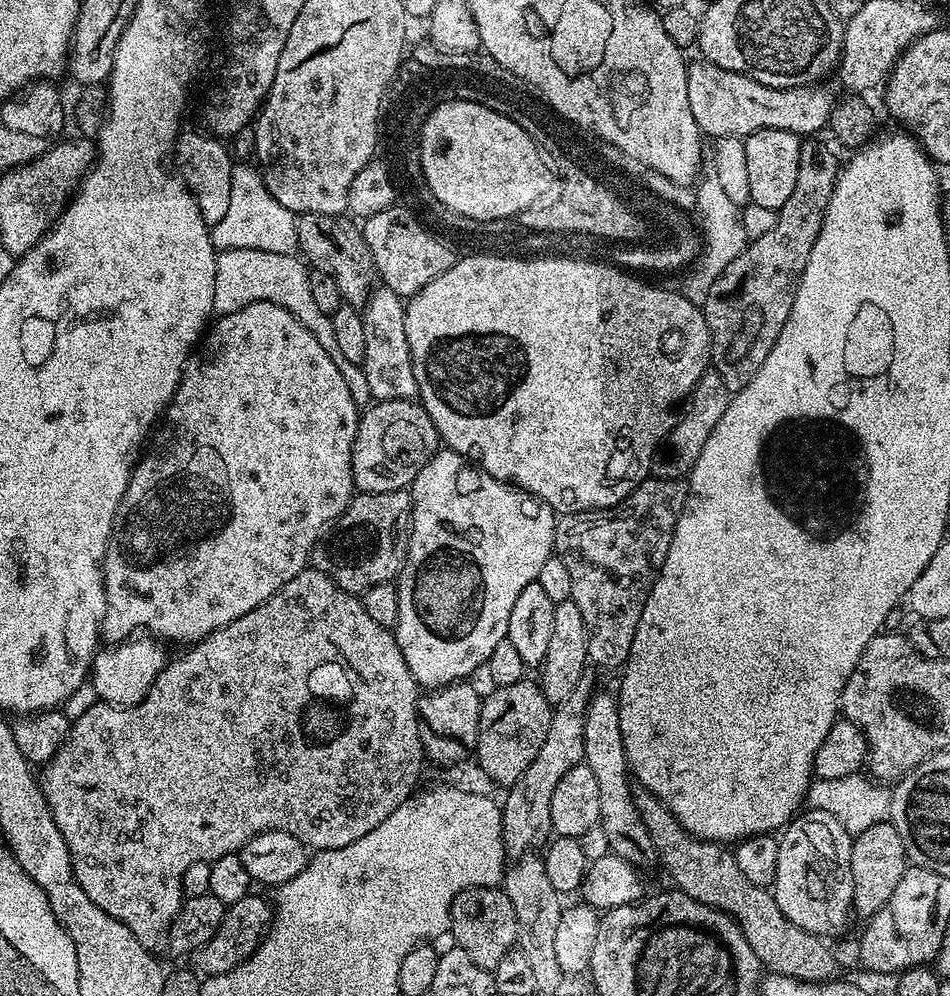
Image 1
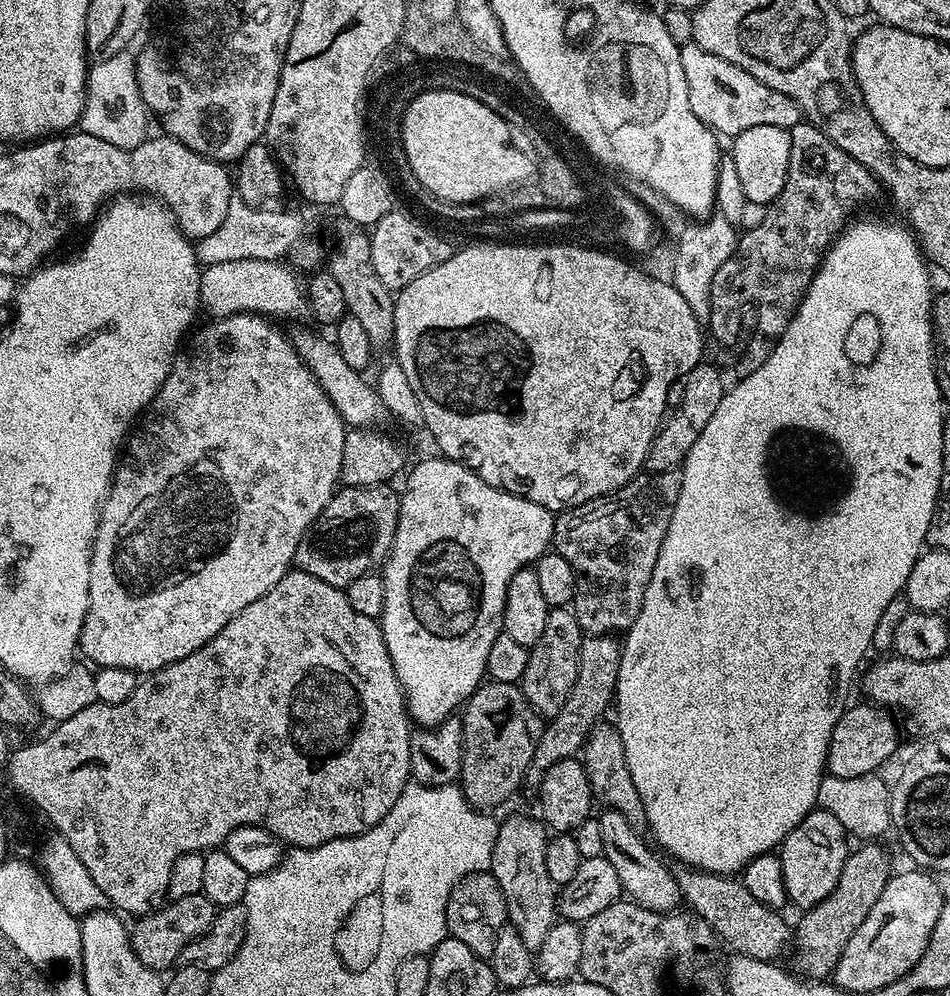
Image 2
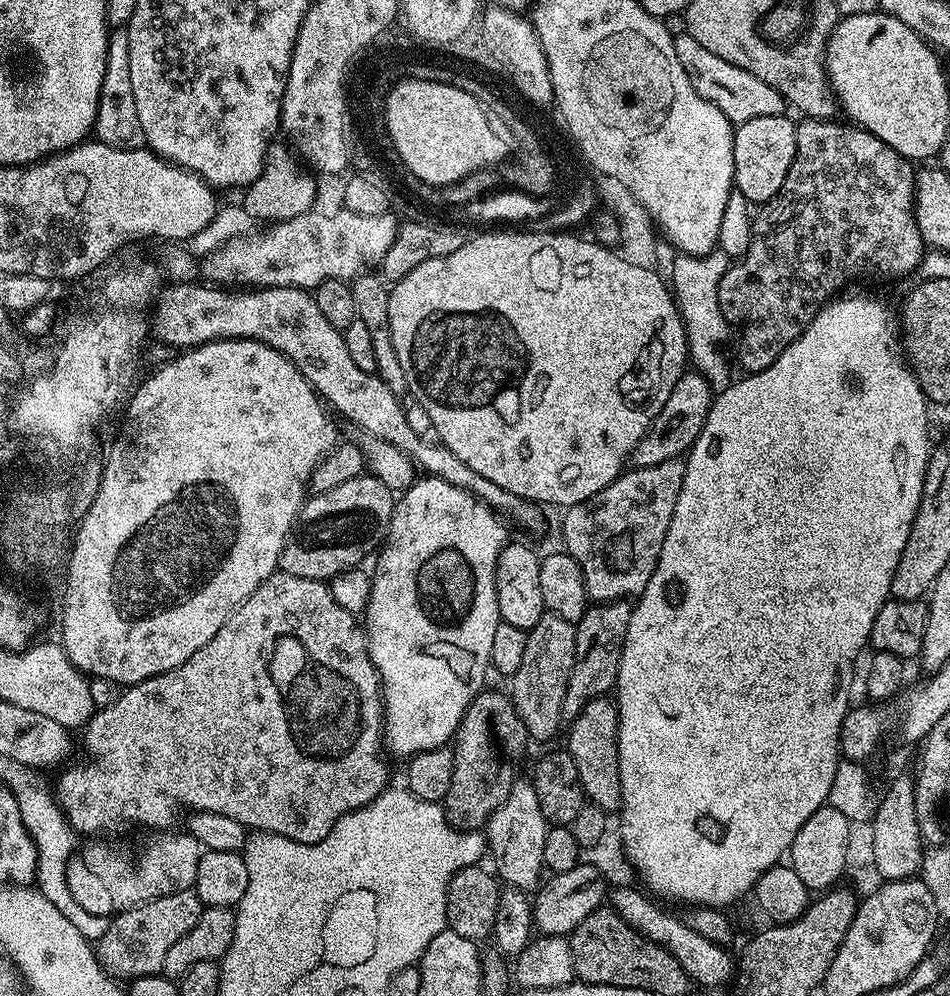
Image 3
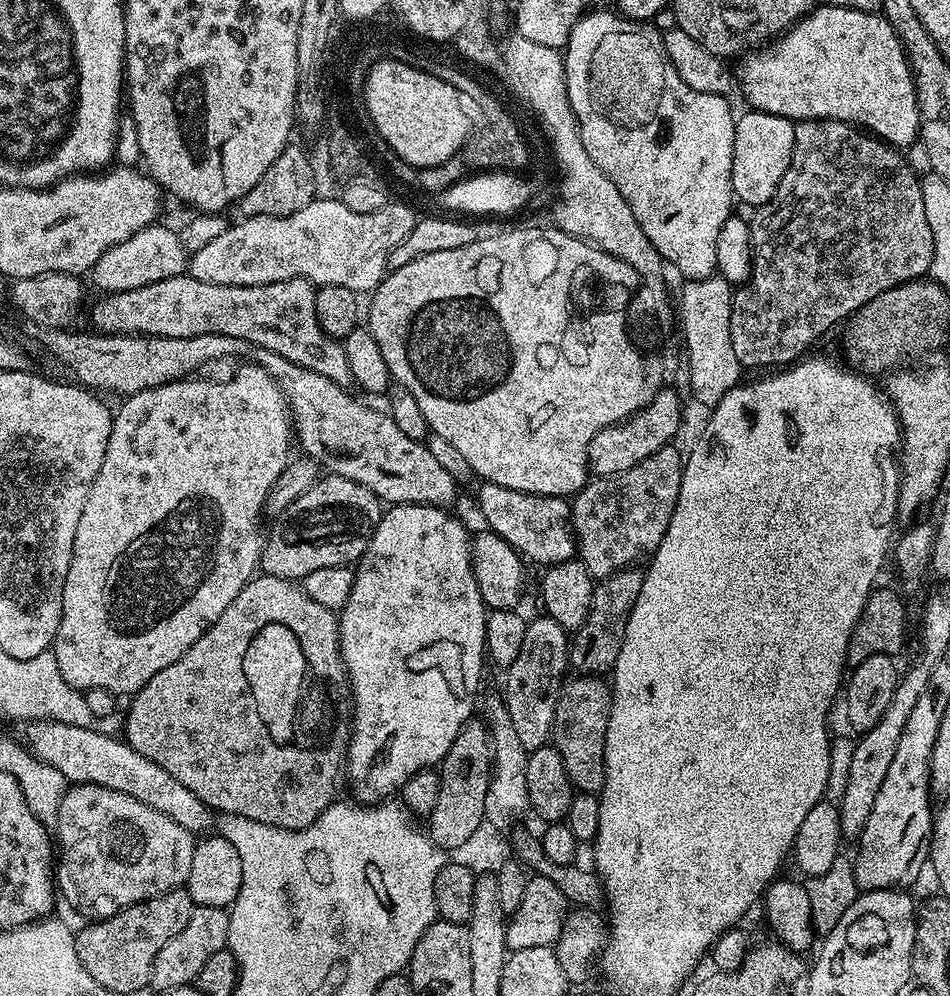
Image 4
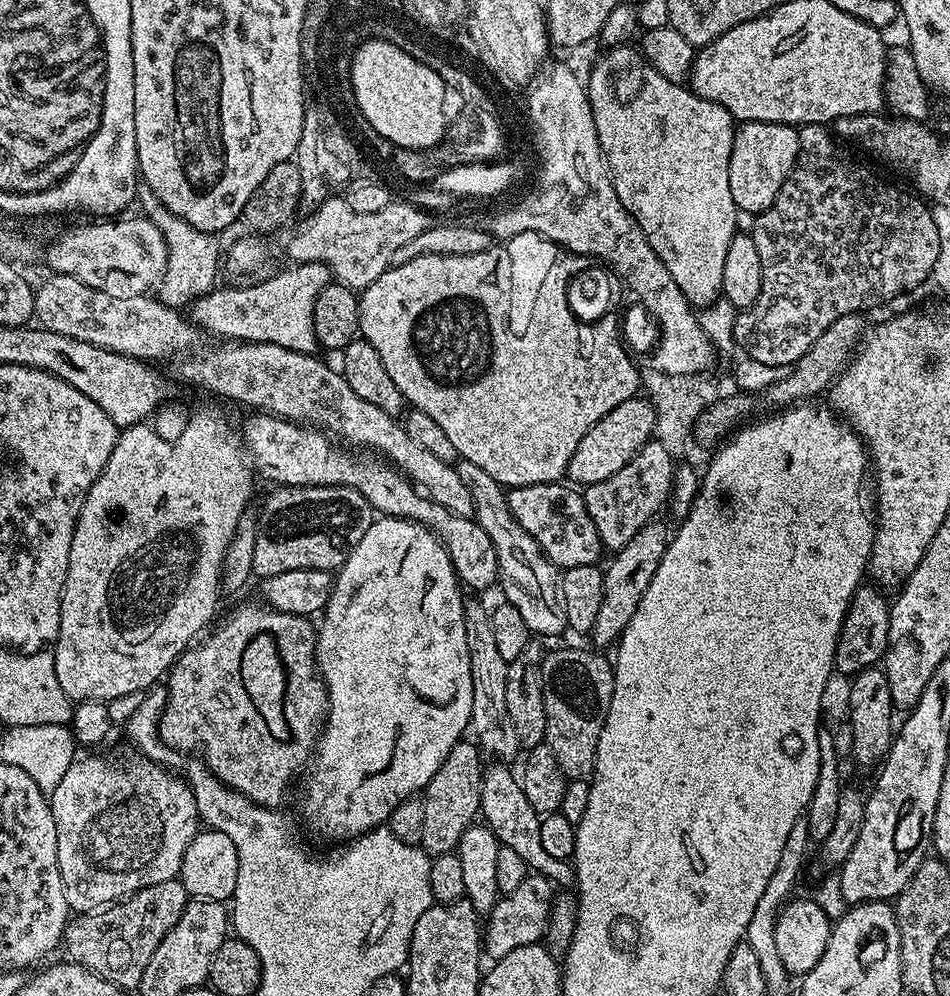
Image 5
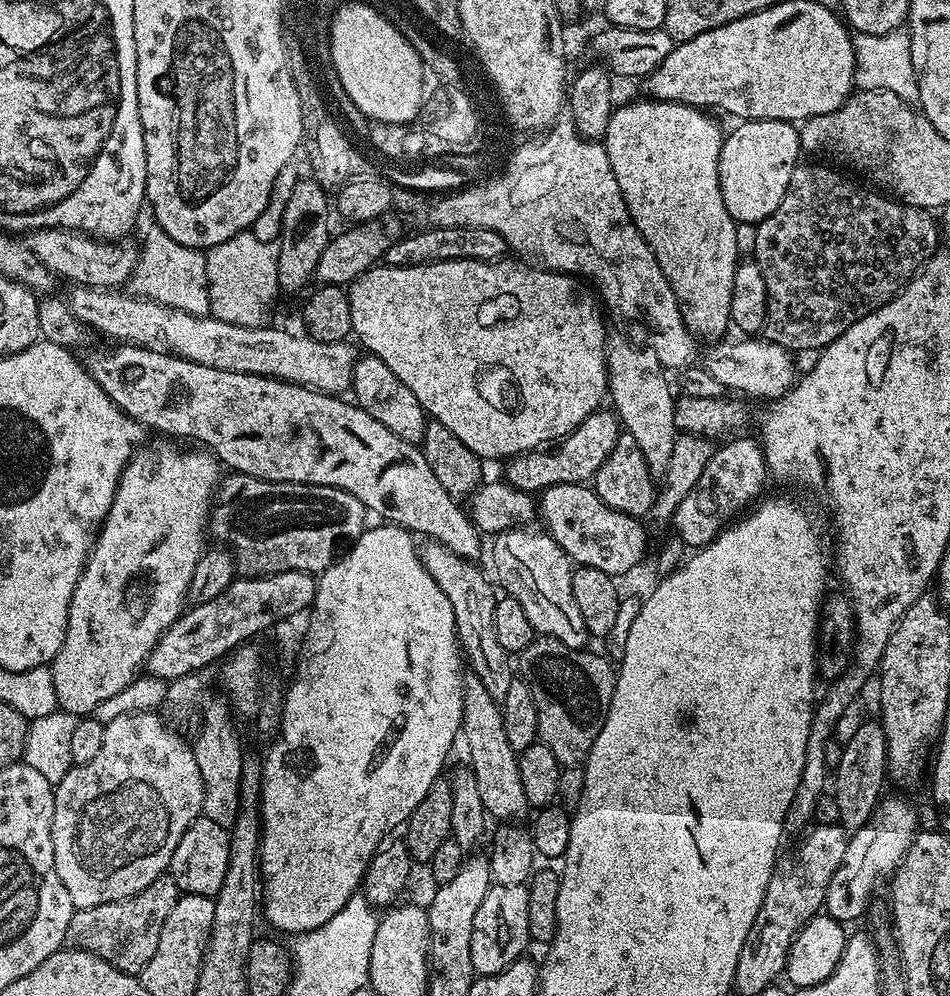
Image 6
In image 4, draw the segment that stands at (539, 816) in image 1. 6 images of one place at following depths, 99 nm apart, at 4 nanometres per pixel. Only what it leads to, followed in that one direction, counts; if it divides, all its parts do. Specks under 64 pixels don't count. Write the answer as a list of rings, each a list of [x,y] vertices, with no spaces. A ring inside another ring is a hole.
[[[633,566],[623,568],[613,576],[607,576],[593,587],[590,614],[586,614],[586,622],[582,622],[582,626],[575,629],[570,640],[570,664],[579,675],[603,677],[615,669],[622,642],[626,638],[626,626],[638,602],[643,581],[644,572]]]

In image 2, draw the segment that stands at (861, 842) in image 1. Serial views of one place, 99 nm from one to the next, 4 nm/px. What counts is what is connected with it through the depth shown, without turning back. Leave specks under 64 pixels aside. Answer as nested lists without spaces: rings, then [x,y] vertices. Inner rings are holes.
[[[864,842],[859,846],[861,848],[853,847],[849,851],[846,862],[842,866],[842,874],[838,878],[838,886],[834,886],[834,890],[825,900],[818,902],[813,908],[807,909],[801,915],[804,917],[801,918],[800,925],[797,928],[795,925],[794,948],[796,944],[797,964],[795,967],[805,977],[824,980],[835,973],[838,962],[842,958],[842,950],[846,950],[846,942],[850,942],[850,938],[854,938],[858,926],[862,926],[862,922],[866,922],[866,914],[870,914],[874,902],[878,902],[878,897],[882,894],[882,890],[886,890],[886,882],[894,874],[892,860],[888,857],[887,850],[880,845],[880,842]]]

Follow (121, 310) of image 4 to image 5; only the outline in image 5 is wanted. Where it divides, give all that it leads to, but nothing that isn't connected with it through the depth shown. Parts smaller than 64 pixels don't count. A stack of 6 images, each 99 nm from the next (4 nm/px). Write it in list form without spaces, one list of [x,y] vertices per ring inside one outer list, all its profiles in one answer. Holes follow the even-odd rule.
[[[313,260],[293,263],[257,284],[245,288],[223,288],[217,286],[204,296],[191,301],[190,319],[197,328],[214,332],[218,338],[253,344],[277,344],[286,350],[306,352],[317,351],[314,334],[314,302],[334,277],[326,264]]]

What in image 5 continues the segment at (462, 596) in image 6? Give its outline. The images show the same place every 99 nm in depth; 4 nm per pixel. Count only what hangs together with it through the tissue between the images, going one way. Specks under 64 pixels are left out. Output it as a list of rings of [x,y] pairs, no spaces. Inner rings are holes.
[[[465,599],[464,621],[466,622],[466,646],[470,650],[470,678],[472,679],[472,719],[471,731],[476,731],[475,739],[485,753],[493,752],[500,762],[512,762],[522,749],[518,734],[514,734],[514,722],[510,722],[510,710],[506,710],[506,682],[509,661],[498,654],[494,634],[490,634],[489,609],[483,608],[476,600]],[[480,739],[480,740],[479,740]],[[488,751],[488,752],[487,752]]]

